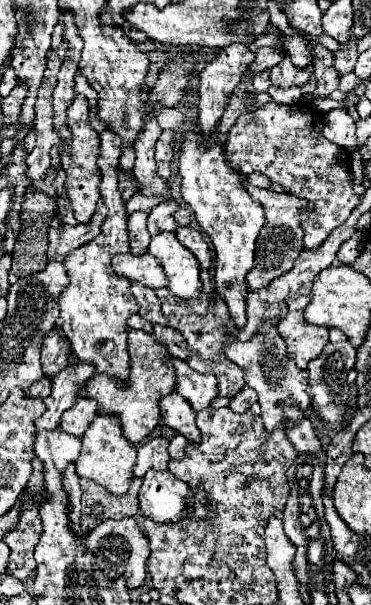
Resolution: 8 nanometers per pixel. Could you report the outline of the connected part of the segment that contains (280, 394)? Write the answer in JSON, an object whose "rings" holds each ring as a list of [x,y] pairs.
{"rings":[[[267,326],[267,330],[259,330],[259,334],[255,334],[255,338],[247,342],[239,342],[235,336],[227,334],[225,354],[227,358],[231,358],[231,362],[243,368],[247,386],[257,392],[258,403],[261,404],[261,418],[267,432],[275,430],[289,406],[295,406],[301,412],[311,406],[311,396],[307,394],[307,370],[299,370],[295,366],[295,360],[287,352],[285,338],[279,336],[273,326]]]}

